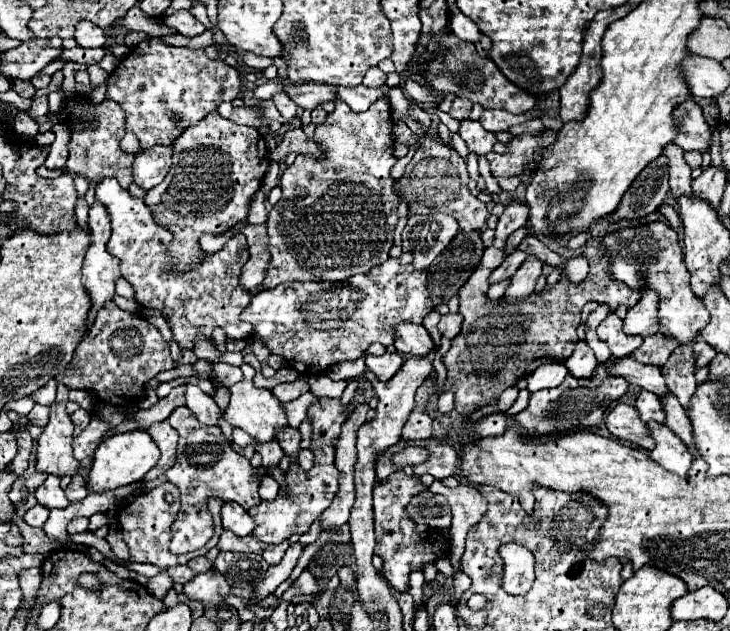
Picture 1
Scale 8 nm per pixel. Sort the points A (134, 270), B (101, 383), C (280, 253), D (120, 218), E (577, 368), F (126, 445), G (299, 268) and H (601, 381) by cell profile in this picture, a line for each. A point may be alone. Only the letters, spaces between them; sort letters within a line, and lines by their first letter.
A D
B
C G
E
F
H

